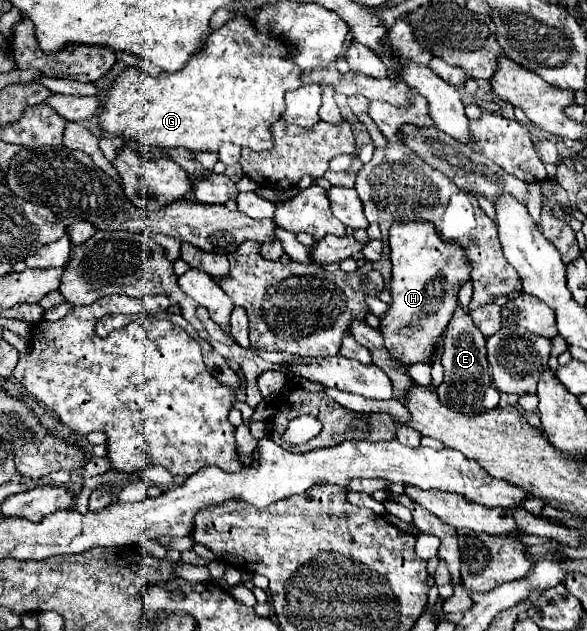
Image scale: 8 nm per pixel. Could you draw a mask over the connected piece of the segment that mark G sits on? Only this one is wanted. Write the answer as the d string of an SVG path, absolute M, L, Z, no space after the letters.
M244 17L230 19L224 27L212 31L206 41L204 49L200 49L182 71L150 77L136 67L124 69L106 93L102 111L96 117L98 127L108 135L120 137L124 145L136 141L140 145L138 155L144 161L154 161L156 153L170 157L170 149L180 147L194 155L202 151L216 153L226 141L252 151L268 151L268 147L272 147L270 125L284 113L284 93L302 85L302 71L280 55L280 43L272 43L272 39L256 35L256 31L244 23Z

